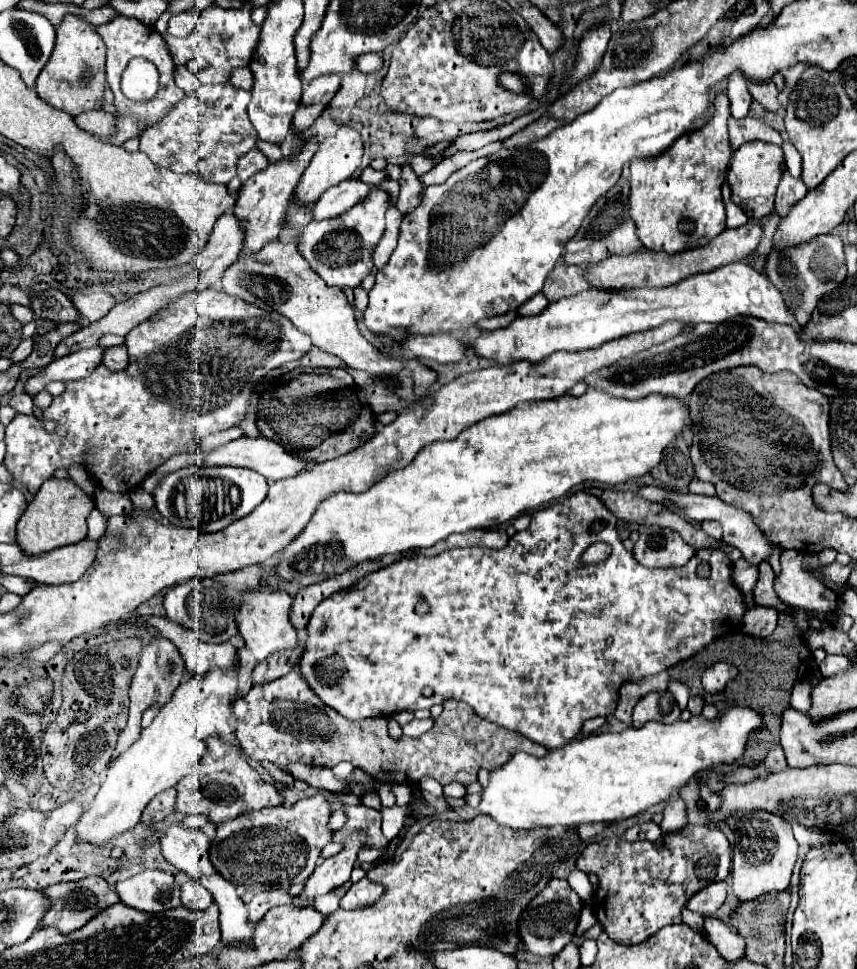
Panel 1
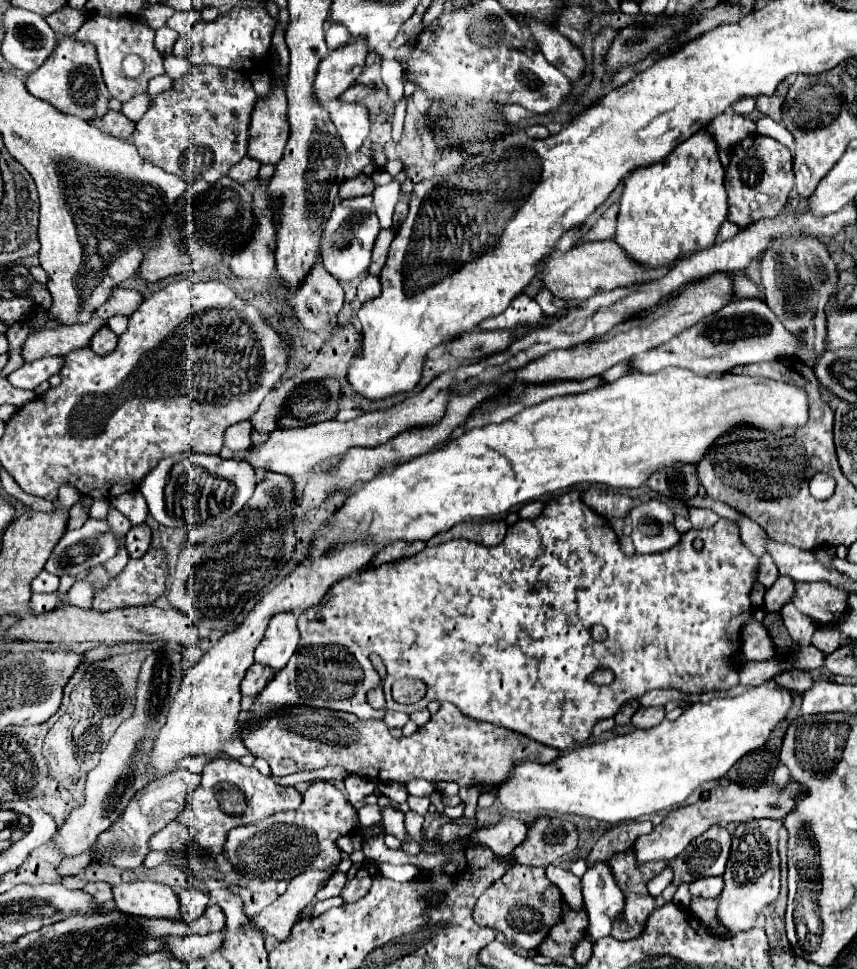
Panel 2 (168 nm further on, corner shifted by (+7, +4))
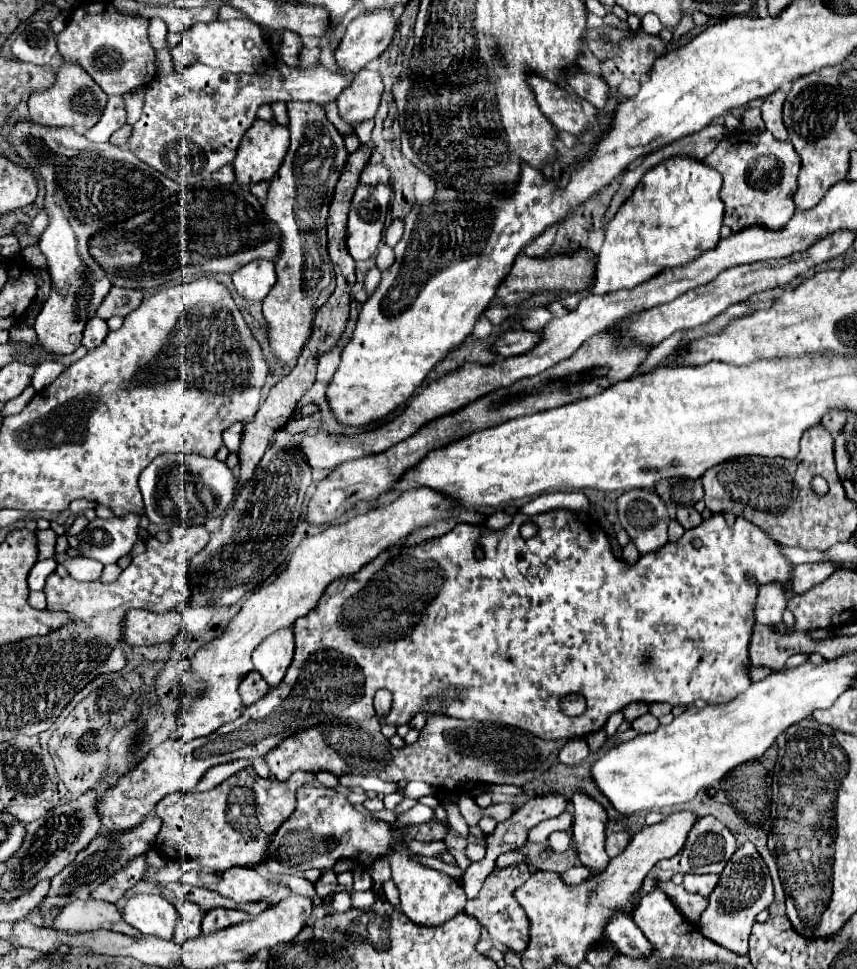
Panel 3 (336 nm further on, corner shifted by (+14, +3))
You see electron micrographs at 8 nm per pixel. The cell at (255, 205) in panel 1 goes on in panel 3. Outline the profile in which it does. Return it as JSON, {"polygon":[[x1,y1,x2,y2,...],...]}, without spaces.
{"polygon":[[254,261,244,265,244,269,238,269,232,275,234,287,236,291,254,303,262,303,264,297,272,291,272,285,276,283,276,271,274,271,274,263,270,261]]}

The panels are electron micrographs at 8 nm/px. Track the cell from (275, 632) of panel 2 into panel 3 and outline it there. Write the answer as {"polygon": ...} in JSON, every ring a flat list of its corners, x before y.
{"polygon":[[280,629,278,633,270,635,264,643,260,643,260,647,254,651,254,669,266,679,270,687,276,687,284,679,284,673,292,663,292,655,294,633,292,629]]}

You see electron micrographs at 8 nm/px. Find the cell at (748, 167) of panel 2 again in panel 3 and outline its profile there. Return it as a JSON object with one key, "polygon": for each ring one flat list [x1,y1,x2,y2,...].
{"polygon":[[734,131,728,133,702,163,716,169,724,179,720,189,720,199,726,205,724,225,734,233,752,225,780,229,794,217,796,205,792,193,796,193,800,157,790,141,778,141,768,131]]}

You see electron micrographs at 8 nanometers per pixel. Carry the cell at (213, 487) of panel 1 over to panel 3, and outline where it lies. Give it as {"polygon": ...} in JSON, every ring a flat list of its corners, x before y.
{"polygon":[[160,455,140,473,140,489,146,505,146,517,156,525,204,525,212,517,222,517,236,497,236,477,226,463,218,459,206,459,200,455]]}

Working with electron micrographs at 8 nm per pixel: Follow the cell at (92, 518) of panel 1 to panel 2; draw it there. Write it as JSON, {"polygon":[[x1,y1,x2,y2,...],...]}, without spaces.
{"polygon":[[94,499,89,511,89,516,97,520,106,519,108,510,110,508,109,504,109,500]]}

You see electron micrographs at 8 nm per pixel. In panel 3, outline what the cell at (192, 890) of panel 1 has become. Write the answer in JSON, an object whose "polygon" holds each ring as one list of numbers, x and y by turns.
{"polygon":[[192,905,188,917,180,917,174,941,178,945,184,945,184,941,190,941,190,939,198,937,200,935,200,919,202,919,202,911,196,905]]}

